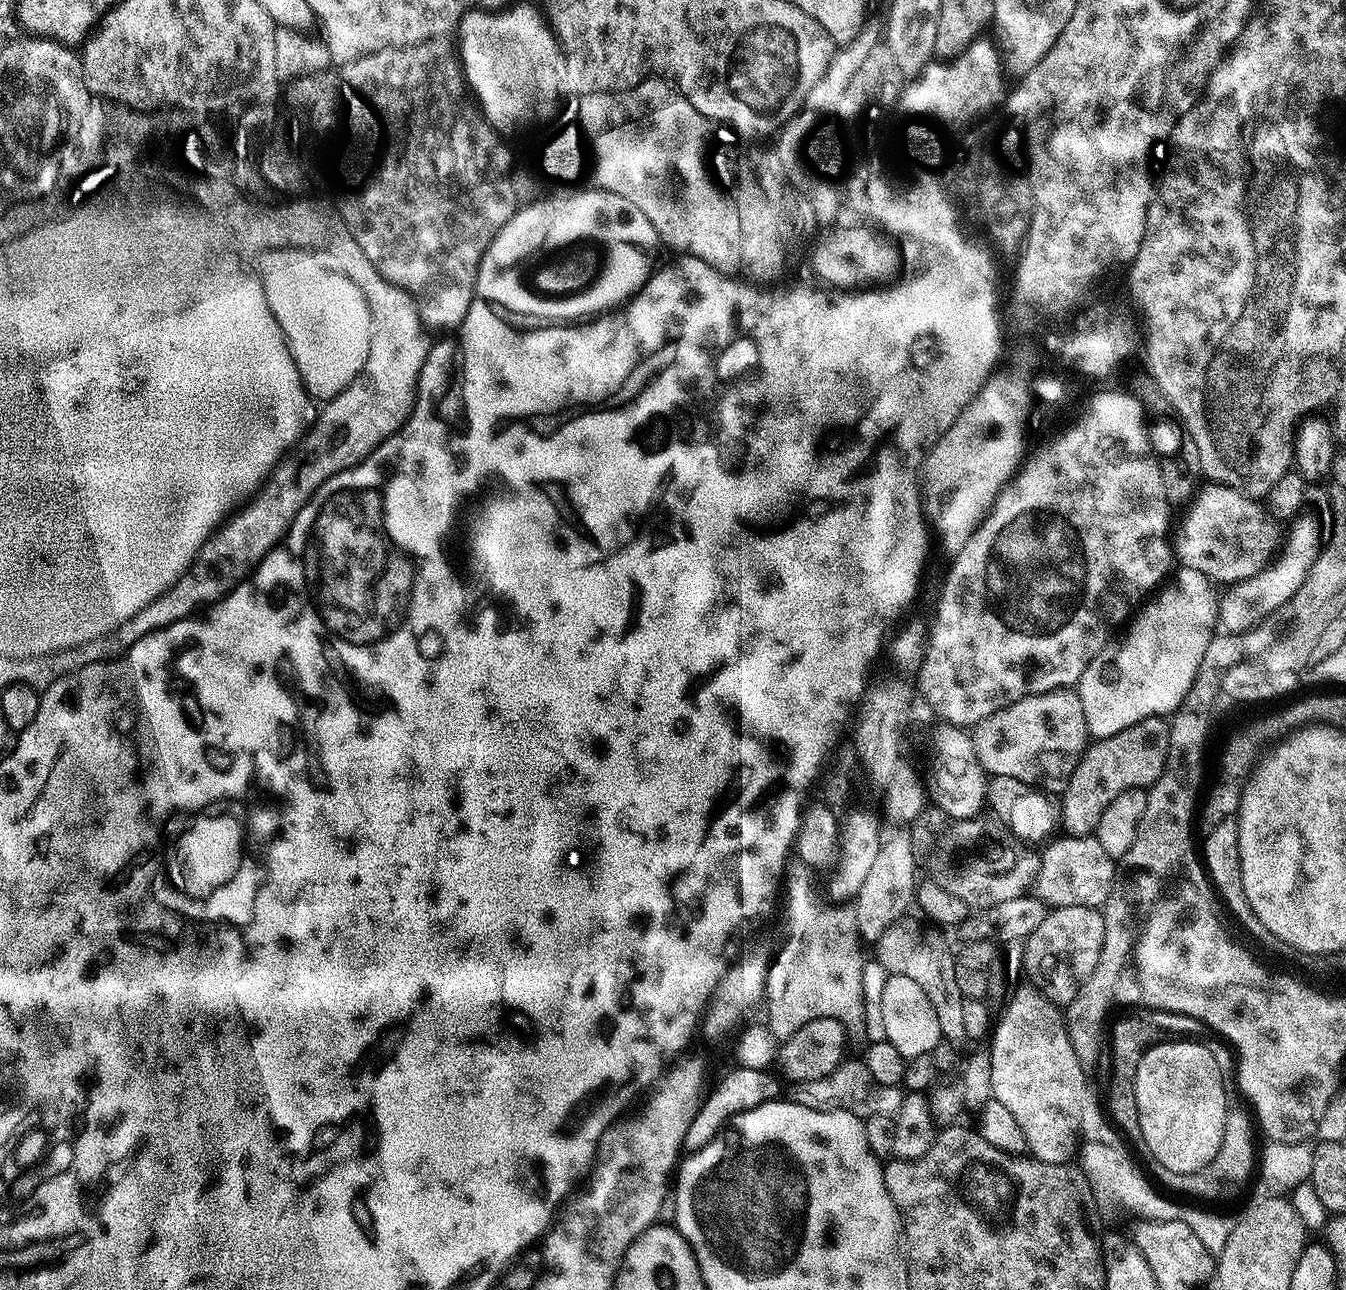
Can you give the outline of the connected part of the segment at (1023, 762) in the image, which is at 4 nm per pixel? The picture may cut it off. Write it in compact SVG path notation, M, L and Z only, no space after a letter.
M1071 687L1027 696L990 714L971 729L974 753L989 777L1018 778L1018 782L1063 793L1090 743L1082 698Z

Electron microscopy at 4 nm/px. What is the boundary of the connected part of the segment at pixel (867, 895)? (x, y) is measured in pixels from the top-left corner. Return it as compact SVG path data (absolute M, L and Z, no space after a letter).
M909 833L891 835L889 843L881 847L879 845L875 849L869 873L866 874L866 879L862 882L862 888L854 901L860 937L870 944L874 944L885 928L893 922L904 919L906 913L913 907L916 894L918 861L911 853Z

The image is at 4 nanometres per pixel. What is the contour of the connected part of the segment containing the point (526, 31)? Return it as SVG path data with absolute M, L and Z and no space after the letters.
M514 4L502 11L469 10L458 25L459 32L458 55L464 66L464 79L468 81L481 112L497 132L524 132L539 124L548 124L555 118L556 111L564 100L564 88L569 87L568 71L560 41L539 7Z

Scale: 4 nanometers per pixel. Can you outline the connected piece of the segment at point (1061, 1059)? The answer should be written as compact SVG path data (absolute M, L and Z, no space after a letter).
M1025 986L1020 989L1012 998L1012 1002L1007 1006L1004 1017L999 1017L996 1024L997 1031L1000 1030L1000 1038L996 1039L993 1046L990 1046L992 1053L992 1061L990 1062L990 1082L992 1083L992 1095L995 1100L1002 1102L1002 1106L1010 1109L1010 1114L1014 1114L1014 1118L1018 1121L1018 1126L1022 1126L1022 1134L1026 1134L1026 1142L1028 1143L1028 1152L1035 1156L1037 1160L1042 1162L1054 1162L1055 1164L1069 1163L1077 1155L1078 1141L1076 1135L1080 1132L1080 1115L1084 1112L1084 1075L1086 1069L1083 1064L1078 1062L1078 1054L1074 1054L1074 1046L1068 1037L1068 1026L1066 1016L1063 1011L1052 1001L1048 1000L1031 986Z

